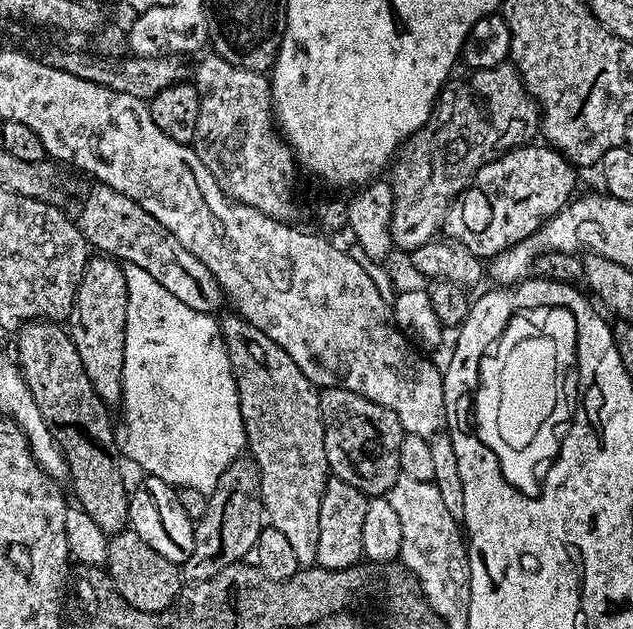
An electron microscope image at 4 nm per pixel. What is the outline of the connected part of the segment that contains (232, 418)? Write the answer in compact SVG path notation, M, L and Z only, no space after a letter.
M124 263L123 273L127 287L127 321L121 401L122 455L144 468L144 473L153 474L176 489L192 488L209 494L217 486L217 478L221 478L247 448L239 391L225 350L220 321L214 315L193 310L185 306L185 302L173 298L173 294L169 294L157 278L141 270L141 266Z

